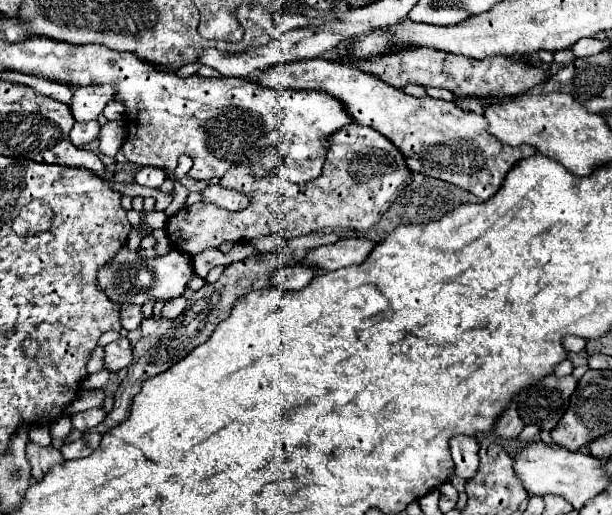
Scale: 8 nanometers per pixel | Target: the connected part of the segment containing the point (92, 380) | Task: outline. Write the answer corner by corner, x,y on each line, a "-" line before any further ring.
103,369
100,372
94,374
88,374
82,381
81,387
85,390
104,388
110,378
110,372
107,369

